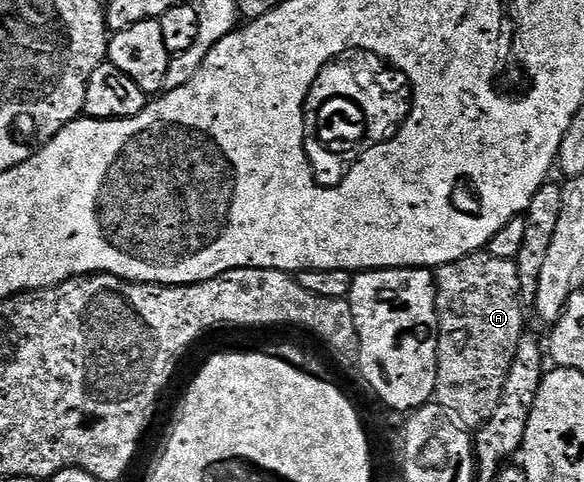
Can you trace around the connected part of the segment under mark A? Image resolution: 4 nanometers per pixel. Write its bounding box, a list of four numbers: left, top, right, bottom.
[434,252,525,432]

